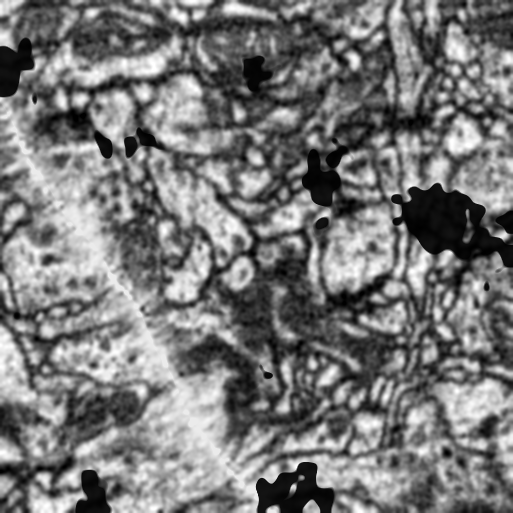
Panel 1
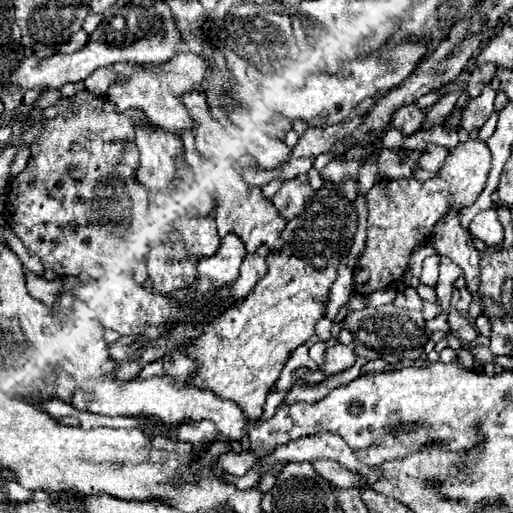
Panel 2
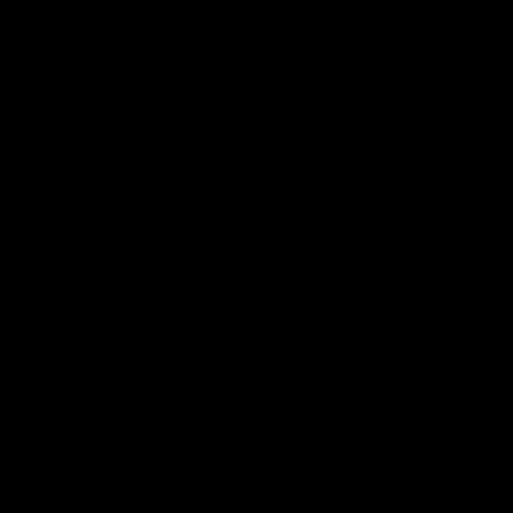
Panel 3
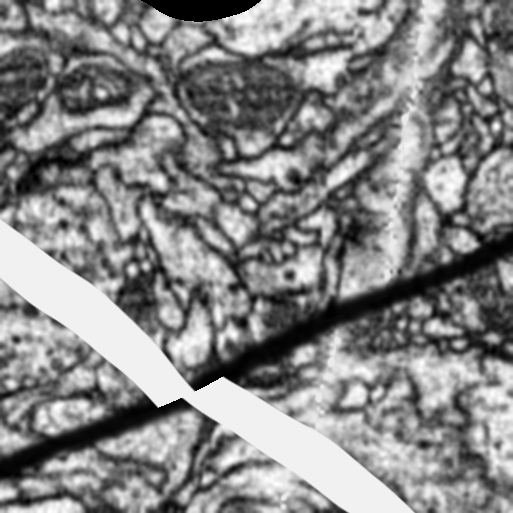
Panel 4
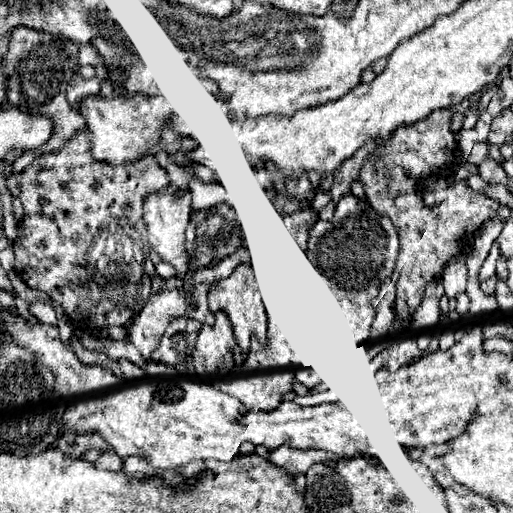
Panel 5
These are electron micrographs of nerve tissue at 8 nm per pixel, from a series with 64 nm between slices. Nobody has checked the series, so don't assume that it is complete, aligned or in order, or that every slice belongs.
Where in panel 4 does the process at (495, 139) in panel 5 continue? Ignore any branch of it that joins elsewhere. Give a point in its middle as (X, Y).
(448, 120)

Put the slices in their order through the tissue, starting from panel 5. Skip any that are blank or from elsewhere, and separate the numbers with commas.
5, 2, 4, 1

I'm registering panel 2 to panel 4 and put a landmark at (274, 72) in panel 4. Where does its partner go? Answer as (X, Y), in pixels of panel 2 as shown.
(312, 19)

